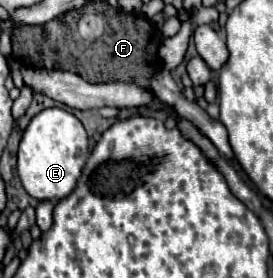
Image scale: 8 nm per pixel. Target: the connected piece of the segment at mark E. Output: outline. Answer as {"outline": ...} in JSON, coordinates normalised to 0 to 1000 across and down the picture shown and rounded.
{"outline":[[[212,385],[147,399],[103,442],[66,536],[66,637],[95,694],[139,723],[220,723],[249,709],[278,673],[322,543],[322,486],[256,399]]]}

